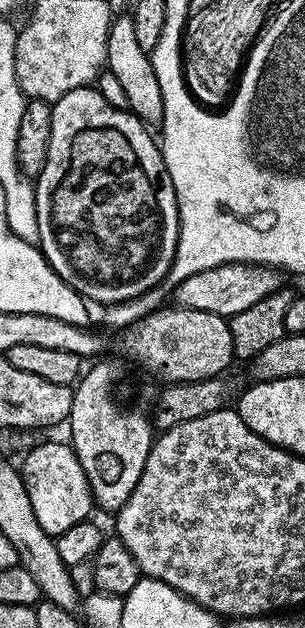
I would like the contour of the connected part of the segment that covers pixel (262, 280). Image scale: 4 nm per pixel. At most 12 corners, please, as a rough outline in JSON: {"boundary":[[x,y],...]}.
{"boundary":[[222,264],[180,281],[181,307],[231,317],[281,290],[280,268]]}

